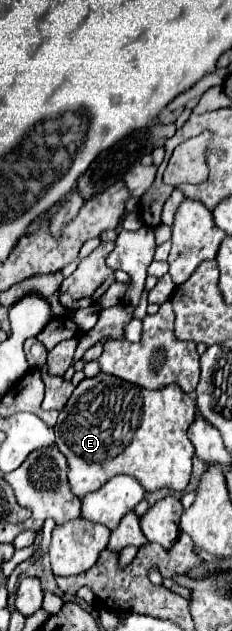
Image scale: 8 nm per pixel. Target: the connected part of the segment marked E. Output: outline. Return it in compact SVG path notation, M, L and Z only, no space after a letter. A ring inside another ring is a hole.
M98 374L94 378L84 378L72 392L66 406L60 410L56 430L56 446L68 460L68 482L70 490L76 496L98 490L116 474L134 476L146 492L156 492L160 488L170 488L177 492L188 486L192 473L194 446L188 440L186 432L196 418L196 400L190 394L184 394L180 386L170 384L162 390L146 390L134 384L128 384L116 376ZM110 408L110 418L98 418Z

